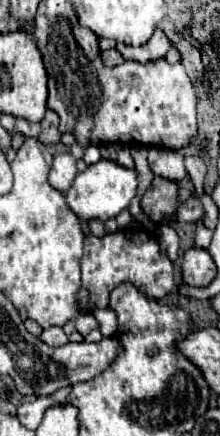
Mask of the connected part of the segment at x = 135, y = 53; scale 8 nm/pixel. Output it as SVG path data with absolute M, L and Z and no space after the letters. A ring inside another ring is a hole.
M157 29L153 33L153 37L141 45L141 47L127 47L127 45L121 45L117 43L117 51L125 57L125 59L133 59L133 61L139 61L139 63L149 63L149 61L155 61L155 59L161 59L165 57L165 53L171 49L171 43L167 39L167 35ZM125 49L129 51L129 55L125 55Z

